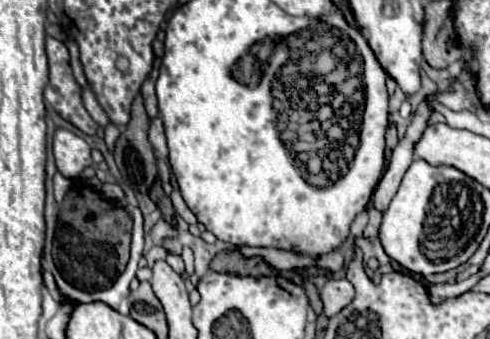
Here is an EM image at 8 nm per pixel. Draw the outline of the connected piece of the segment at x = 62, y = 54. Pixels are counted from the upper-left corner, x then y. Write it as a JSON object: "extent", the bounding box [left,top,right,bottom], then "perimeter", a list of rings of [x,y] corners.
{"extent":[45,36,97,134],"perimeter":[[[47,36],[47,58],[49,58],[49,84],[45,88],[45,100],[55,108],[55,112],[69,120],[85,134],[95,134],[97,124],[89,116],[81,100],[81,88],[73,78],[69,64],[69,50],[63,42]]]}

